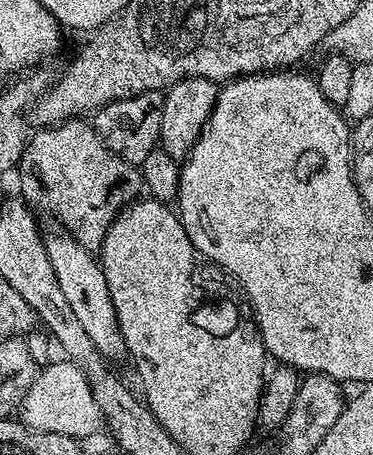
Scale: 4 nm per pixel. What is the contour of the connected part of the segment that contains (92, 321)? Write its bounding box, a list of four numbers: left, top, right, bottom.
[40,218,125,361]

